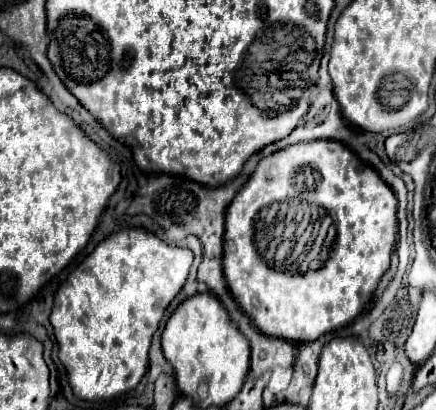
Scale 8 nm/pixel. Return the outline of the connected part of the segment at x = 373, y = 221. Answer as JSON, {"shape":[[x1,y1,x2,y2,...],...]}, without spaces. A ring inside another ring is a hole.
{"shape":[[324,139,324,141,296,143,260,161,248,183,230,203,226,211,226,233,224,233,224,277,240,309,254,321,254,325,262,333,270,337,288,339,294,343,316,341,320,335,336,331,346,323,352,323,364,311,382,275,390,267,390,255,396,245,396,233,398,223,396,223,394,191,382,181,382,177,368,163,364,163,340,141],[290,199,302,199,310,201,310,205,322,205,324,213,328,215,326,237,322,239,322,245,330,247,330,255,320,269,310,273,290,273,270,269,266,261,262,261,262,257,254,253,254,213,258,213,258,209,264,209,266,205]]}

